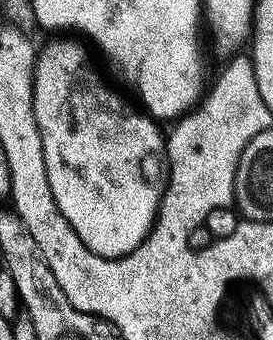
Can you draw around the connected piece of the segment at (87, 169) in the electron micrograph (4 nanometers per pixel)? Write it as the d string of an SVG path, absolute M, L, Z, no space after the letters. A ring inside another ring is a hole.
M58 39L55 45L50 45L45 50L41 50L38 58L38 68L34 75L34 114L38 130L42 132L42 142L44 143L44 157L46 159L46 174L48 183L52 187L52 195L56 199L58 209L68 219L68 223L80 235L80 239L96 255L117 259L126 257L130 253L135 253L143 245L153 231L158 219L158 214L162 206L162 195L168 184L168 158L166 156L166 146L168 144L167 134L162 134L163 126L155 121L149 113L141 108L129 105L120 94L114 89L109 89L102 82L102 77L94 69L89 69L90 57L86 54L85 44L77 45L74 39Z

